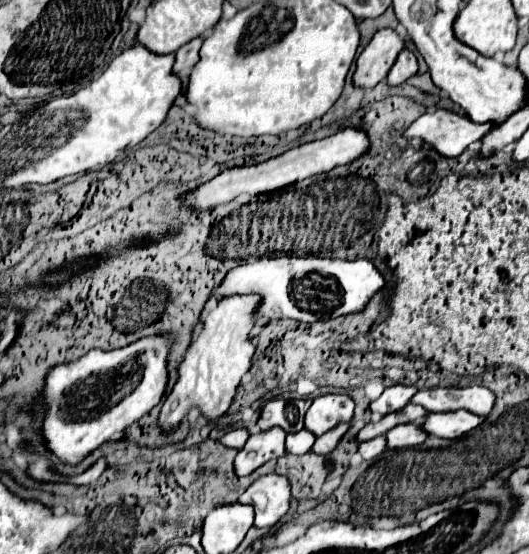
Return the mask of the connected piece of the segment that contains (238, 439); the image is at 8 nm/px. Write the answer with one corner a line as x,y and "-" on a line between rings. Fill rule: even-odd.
231,429
229,433
225,433
225,435
221,437
221,443
227,445
227,447
241,449
241,447
245,445
247,437
249,437
249,431
247,431
247,429

